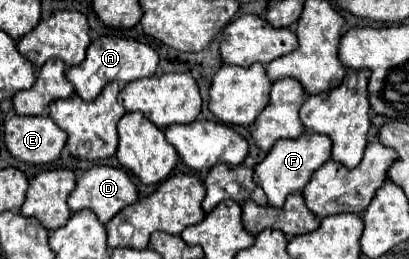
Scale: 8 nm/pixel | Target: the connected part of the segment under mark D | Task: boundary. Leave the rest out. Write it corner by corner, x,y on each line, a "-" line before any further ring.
93,166
89,168
79,180
75,190
69,196
69,208
71,212
79,212
83,208
91,208
97,218
107,224
115,214
119,214
125,206
133,204
137,200
137,186
133,184
131,176
123,168
113,168
113,166

